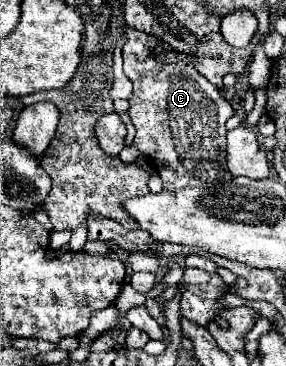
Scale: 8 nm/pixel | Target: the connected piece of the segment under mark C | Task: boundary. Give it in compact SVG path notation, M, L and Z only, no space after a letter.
M127 26L123 34L125 34L125 44L121 48L123 62L125 62L123 70L127 78L133 82L133 96L129 98L131 102L129 116L137 130L133 146L155 164L157 174L163 180L163 188L177 190L185 186L199 186L199 184L205 184L207 178L223 180L223 182L231 180L233 176L227 172L227 152L223 152L223 148L225 148L225 134L227 134L225 122L233 116L233 106L223 98L217 86L213 86L197 70L185 64L165 64L165 66L155 64L155 60L149 56L151 44L155 42L151 34L145 34L131 26Z

